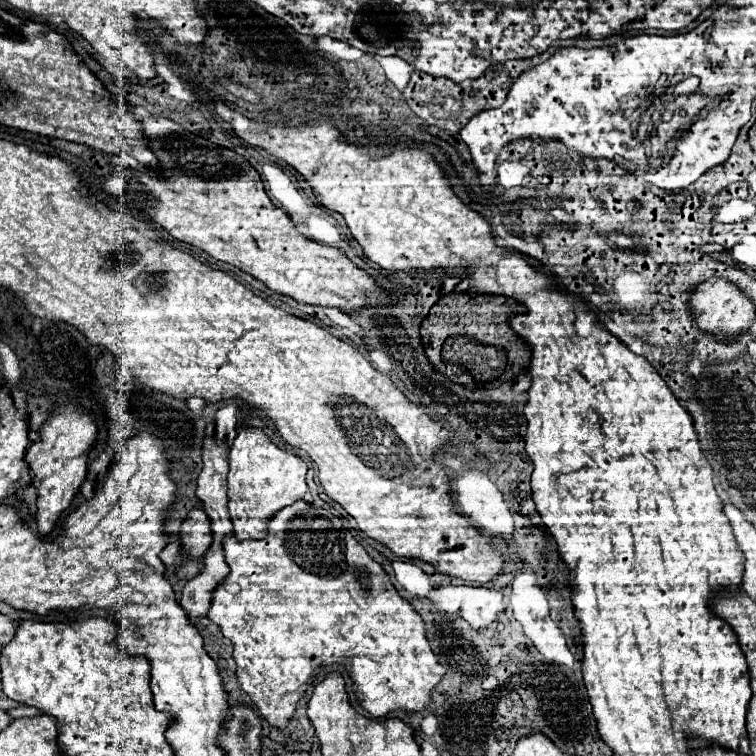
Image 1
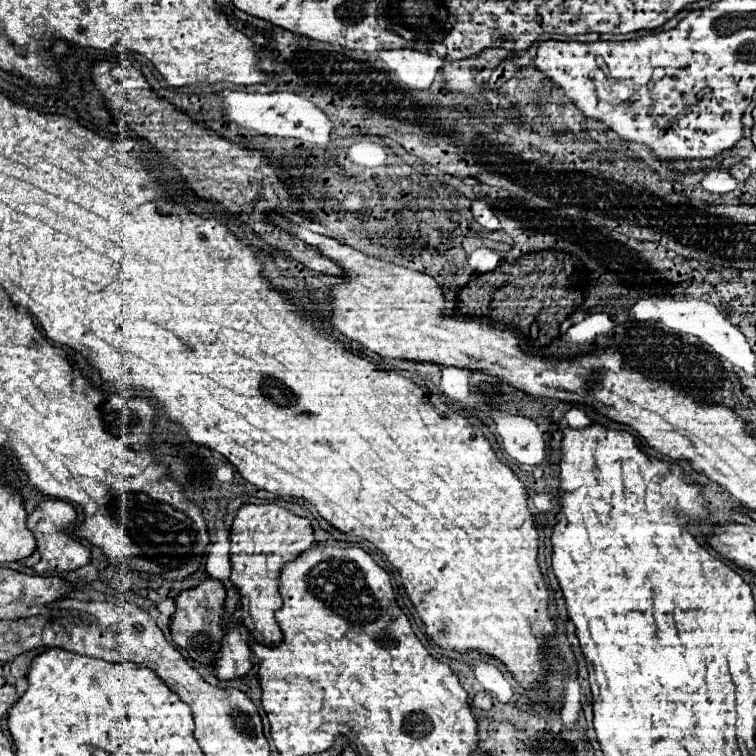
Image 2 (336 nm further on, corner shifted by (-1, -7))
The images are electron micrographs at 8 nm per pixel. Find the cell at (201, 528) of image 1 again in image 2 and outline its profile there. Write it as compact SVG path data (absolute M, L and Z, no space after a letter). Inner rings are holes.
M205 575L201 583L193 589L181 591L175 599L175 615L171 619L171 639L179 647L183 647L191 659L199 663L213 665L217 661L215 643L219 643L219 631L223 631L223 599L225 599L225 587L221 581Z

